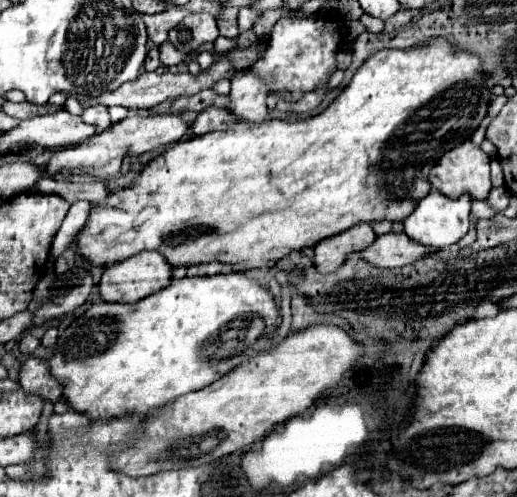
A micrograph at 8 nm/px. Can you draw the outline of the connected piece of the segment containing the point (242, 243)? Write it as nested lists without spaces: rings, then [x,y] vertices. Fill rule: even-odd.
[[[434,39],[424,47],[414,47],[414,49],[384,49],[378,51],[374,57],[370,57],[354,75],[350,85],[342,89],[342,93],[330,103],[330,107],[304,121],[296,123],[286,123],[280,119],[264,121],[260,125],[250,125],[250,123],[234,123],[226,131],[212,131],[202,137],[192,137],[176,143],[174,147],[168,147],[164,153],[154,157],[140,173],[134,177],[134,181],[116,191],[108,193],[108,197],[100,203],[90,205],[90,217],[86,225],[78,231],[74,237],[74,245],[78,255],[94,267],[106,267],[112,265],[114,261],[124,261],[126,257],[138,255],[140,251],[160,251],[164,259],[172,267],[190,267],[194,263],[228,263],[232,265],[232,271],[250,271],[250,269],[262,269],[268,263],[276,263],[282,257],[288,257],[292,251],[302,251],[306,247],[314,247],[318,241],[338,235],[342,231],[348,231],[350,227],[358,223],[374,223],[374,221],[392,221],[392,223],[402,223],[410,211],[418,205],[420,199],[424,199],[430,193],[430,181],[428,181],[428,171],[438,163],[438,159],[468,139],[480,125],[480,121],[486,117],[488,105],[492,101],[492,93],[486,87],[486,79],[480,73],[480,59],[472,53],[466,51],[454,51],[450,43],[444,39]]]

